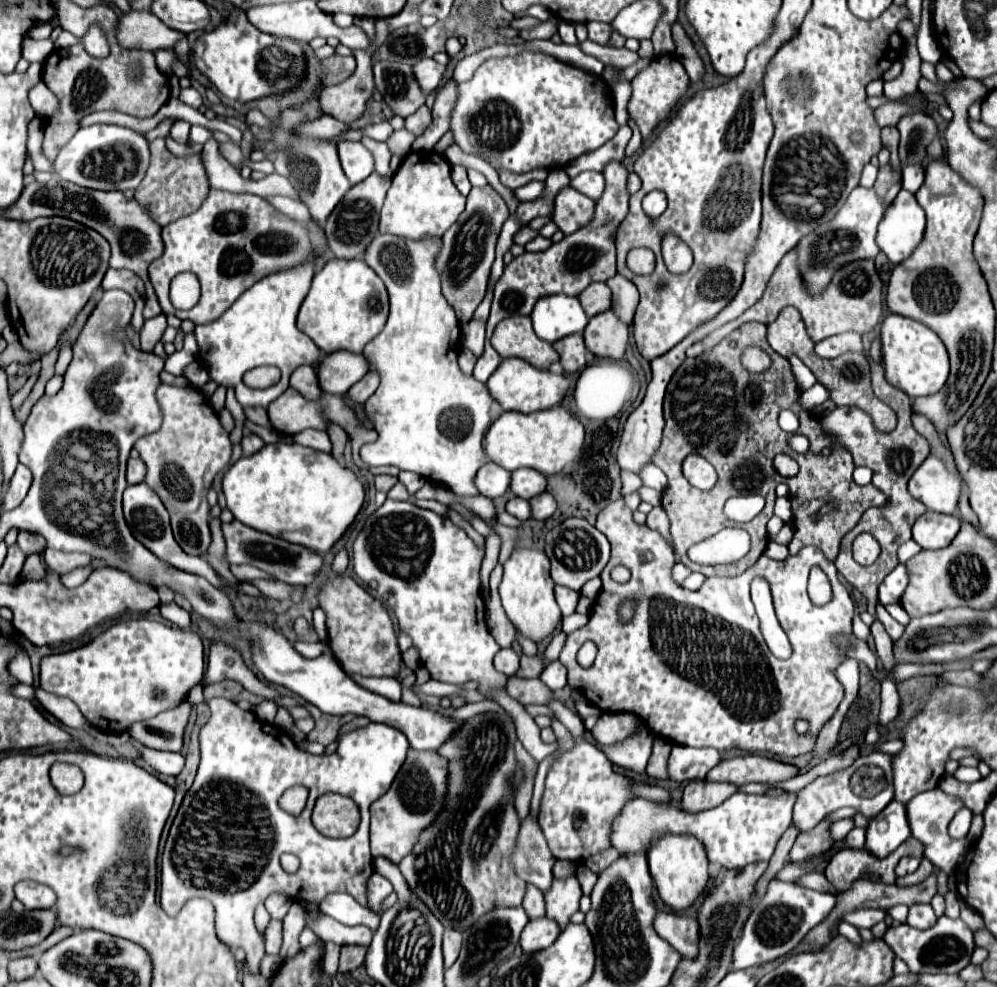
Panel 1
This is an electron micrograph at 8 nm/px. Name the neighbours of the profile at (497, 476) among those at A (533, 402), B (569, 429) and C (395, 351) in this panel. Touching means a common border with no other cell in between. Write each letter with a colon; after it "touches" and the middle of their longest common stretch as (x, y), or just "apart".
A: apart
B: touches (500, 465)
C: touches (474, 478)

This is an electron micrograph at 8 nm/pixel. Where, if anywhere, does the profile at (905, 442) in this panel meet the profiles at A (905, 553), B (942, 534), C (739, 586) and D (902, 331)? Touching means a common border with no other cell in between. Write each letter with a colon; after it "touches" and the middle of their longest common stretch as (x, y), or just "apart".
A: touches (899, 547)
B: touches (914, 524)
C: touches (838, 572)
D: touches (894, 385)

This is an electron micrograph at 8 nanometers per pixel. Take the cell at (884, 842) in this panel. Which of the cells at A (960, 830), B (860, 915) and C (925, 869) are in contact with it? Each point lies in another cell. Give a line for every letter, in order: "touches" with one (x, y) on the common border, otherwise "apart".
A: apart
B: apart
C: apart

